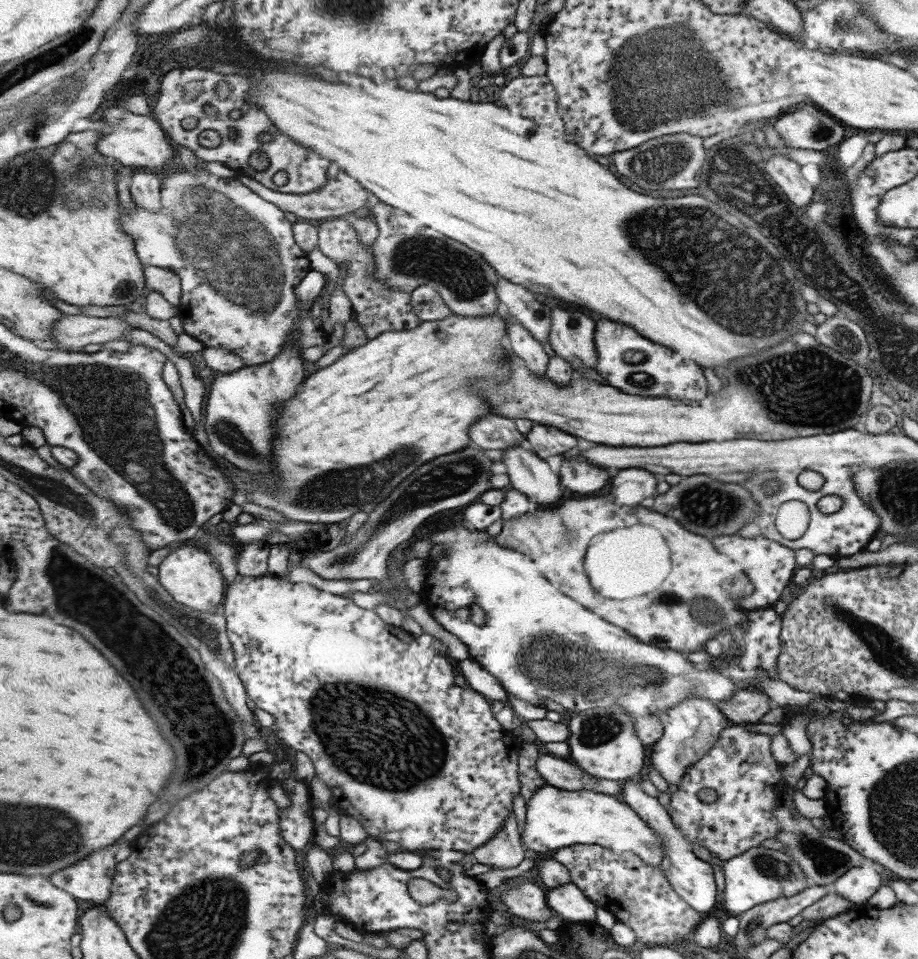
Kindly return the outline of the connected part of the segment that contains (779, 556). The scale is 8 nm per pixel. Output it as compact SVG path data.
M735 534L733 536L719 536L715 540L715 548L723 555L729 557L739 569L742 569L754 585L753 592L747 598L739 598L742 607L750 609L762 609L772 607L783 592L785 586L789 586L795 570L794 550L771 542L763 537L743 538Z

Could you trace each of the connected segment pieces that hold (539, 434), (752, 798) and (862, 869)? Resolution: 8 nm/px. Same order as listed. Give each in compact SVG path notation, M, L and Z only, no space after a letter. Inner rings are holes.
M533 424L526 436L536 455L545 460L555 454L562 455L563 452L577 446L577 437L551 427L549 424Z
M745 724L725 727L708 755L686 770L686 778L676 786L676 793L671 794L668 811L678 829L689 843L705 847L712 857L720 861L742 855L749 848L757 848L762 840L774 838L777 834L778 826L772 808L781 791L788 786L779 776L782 765L777 764L769 752L770 738L771 736L766 734L747 731ZM703 788L715 790L717 799L711 803L702 802L699 792Z
M863 865L847 870L845 874L833 882L831 890L851 903L854 908L861 908L861 903L865 902L880 886L880 875L875 872L872 865Z

